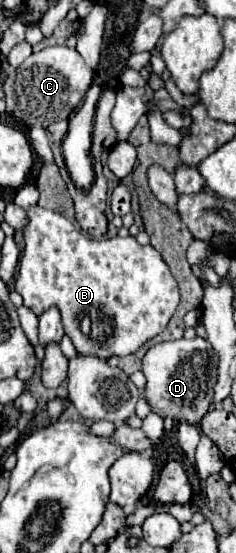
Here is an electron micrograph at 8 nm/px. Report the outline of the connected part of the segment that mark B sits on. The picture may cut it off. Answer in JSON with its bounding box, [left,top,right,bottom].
[16,206,180,360]

